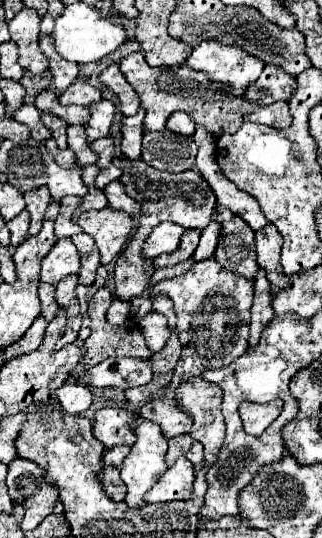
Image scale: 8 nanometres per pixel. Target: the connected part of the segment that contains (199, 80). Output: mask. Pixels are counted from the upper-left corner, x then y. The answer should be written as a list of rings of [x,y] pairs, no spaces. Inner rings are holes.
[[[133,52],[119,62],[119,68],[127,76],[127,82],[133,86],[133,90],[141,98],[141,106],[147,112],[145,130],[165,130],[167,118],[177,110],[187,112],[197,126],[203,126],[207,132],[211,132],[217,138],[225,132],[229,134],[237,132],[241,124],[245,122],[259,122],[259,124],[267,124],[277,130],[287,128],[291,124],[287,102],[275,102],[275,104],[261,106],[261,104],[247,100],[245,96],[231,96],[225,84],[215,84],[211,78],[207,78],[207,74],[195,72],[189,66],[151,68],[145,62],[145,56],[141,52]]]

